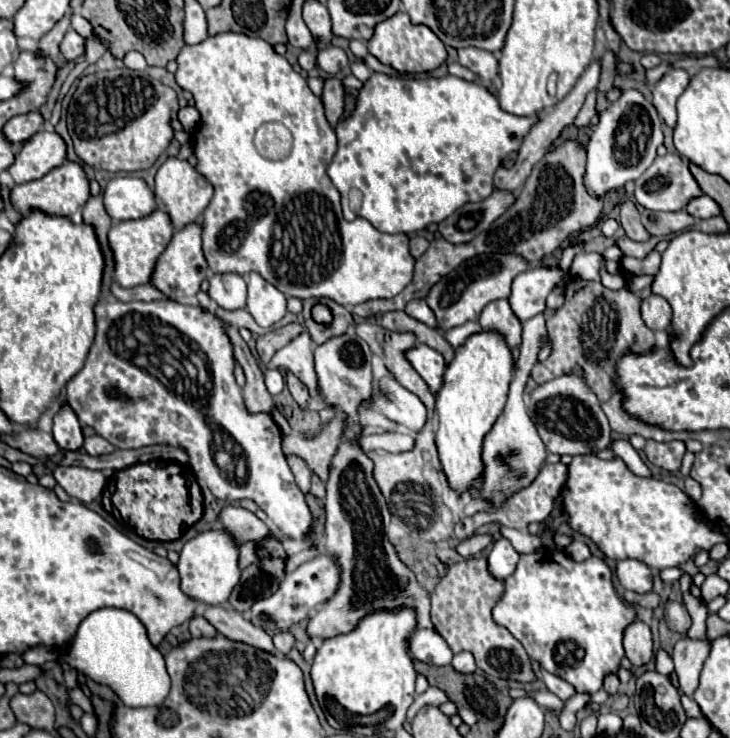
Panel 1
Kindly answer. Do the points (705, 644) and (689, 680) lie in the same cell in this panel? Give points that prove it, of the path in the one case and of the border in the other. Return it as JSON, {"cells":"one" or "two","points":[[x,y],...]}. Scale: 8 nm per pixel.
{"cells":"one","points":[[697,662]]}

